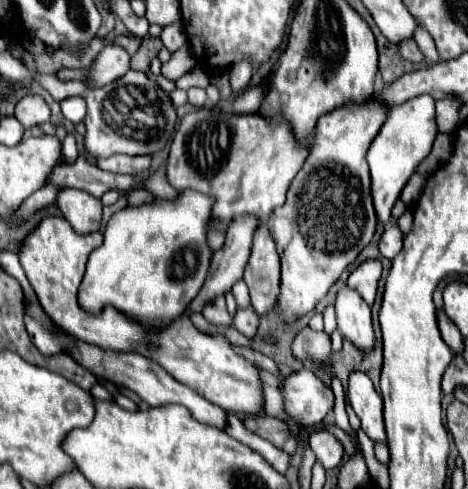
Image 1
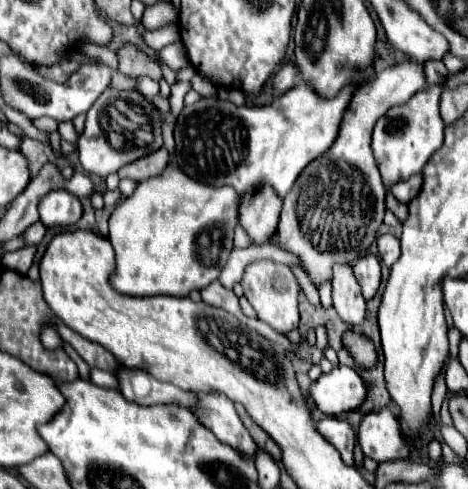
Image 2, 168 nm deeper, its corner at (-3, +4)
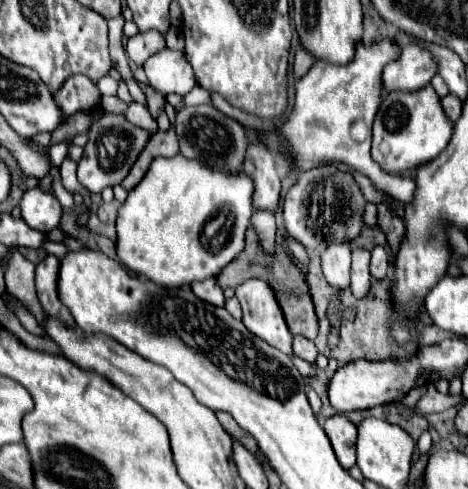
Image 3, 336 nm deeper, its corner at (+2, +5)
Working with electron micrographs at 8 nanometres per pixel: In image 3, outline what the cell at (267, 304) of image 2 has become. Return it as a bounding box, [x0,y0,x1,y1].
[235,278,291,356]

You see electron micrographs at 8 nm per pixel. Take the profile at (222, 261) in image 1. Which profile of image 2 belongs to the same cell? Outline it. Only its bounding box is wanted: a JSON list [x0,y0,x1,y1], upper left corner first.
[240,185,282,245]

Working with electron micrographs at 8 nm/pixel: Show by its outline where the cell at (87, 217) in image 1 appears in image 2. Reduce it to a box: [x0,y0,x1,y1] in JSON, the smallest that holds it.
[38,189,82,227]

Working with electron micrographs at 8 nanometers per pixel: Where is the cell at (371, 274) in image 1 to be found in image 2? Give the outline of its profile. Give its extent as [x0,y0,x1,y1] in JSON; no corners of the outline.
[354,255,380,301]

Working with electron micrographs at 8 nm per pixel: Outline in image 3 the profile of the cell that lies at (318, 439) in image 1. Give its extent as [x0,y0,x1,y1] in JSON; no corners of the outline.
[323,414,357,470]

